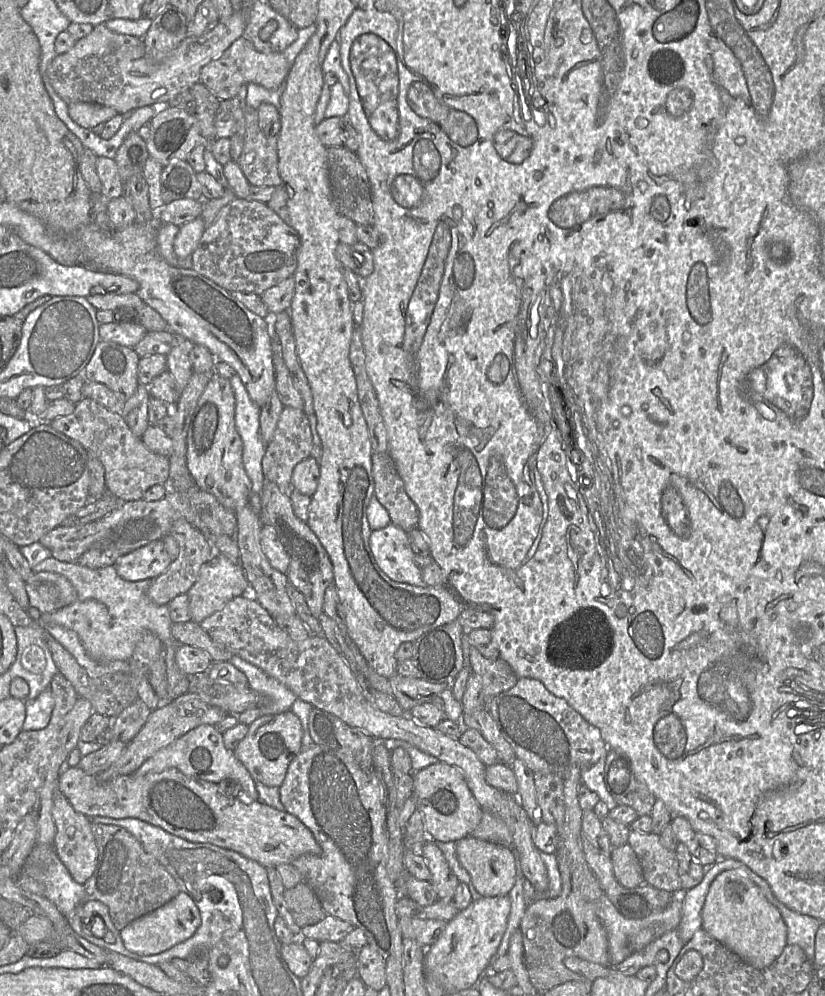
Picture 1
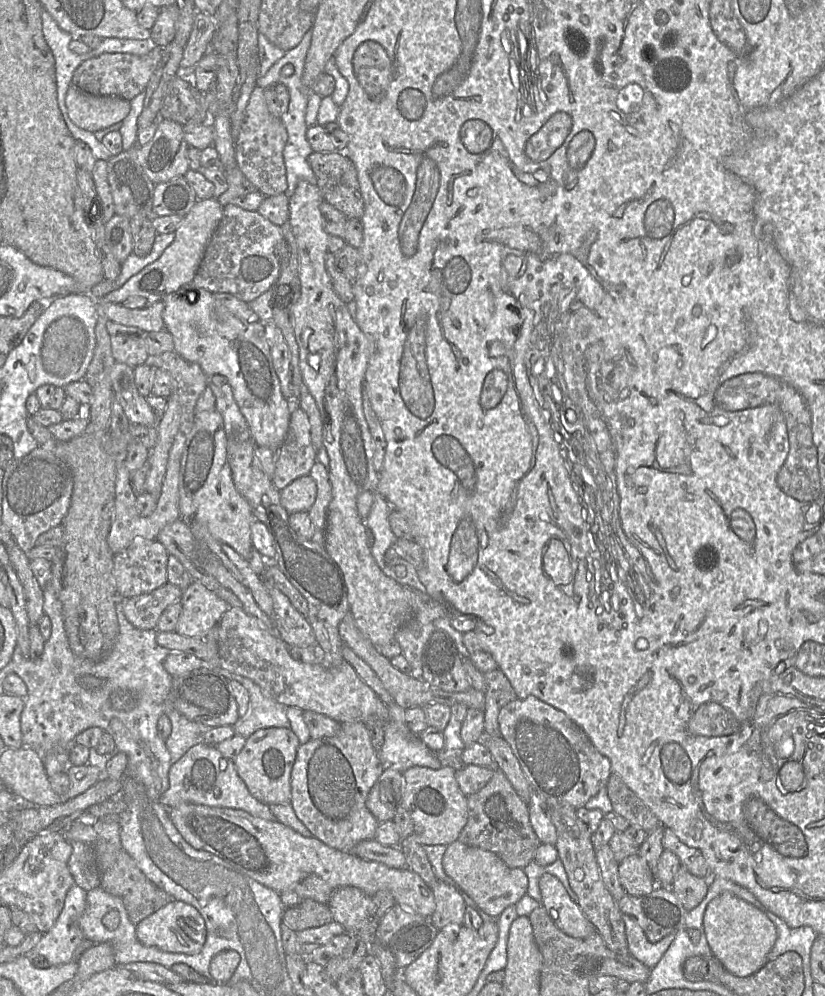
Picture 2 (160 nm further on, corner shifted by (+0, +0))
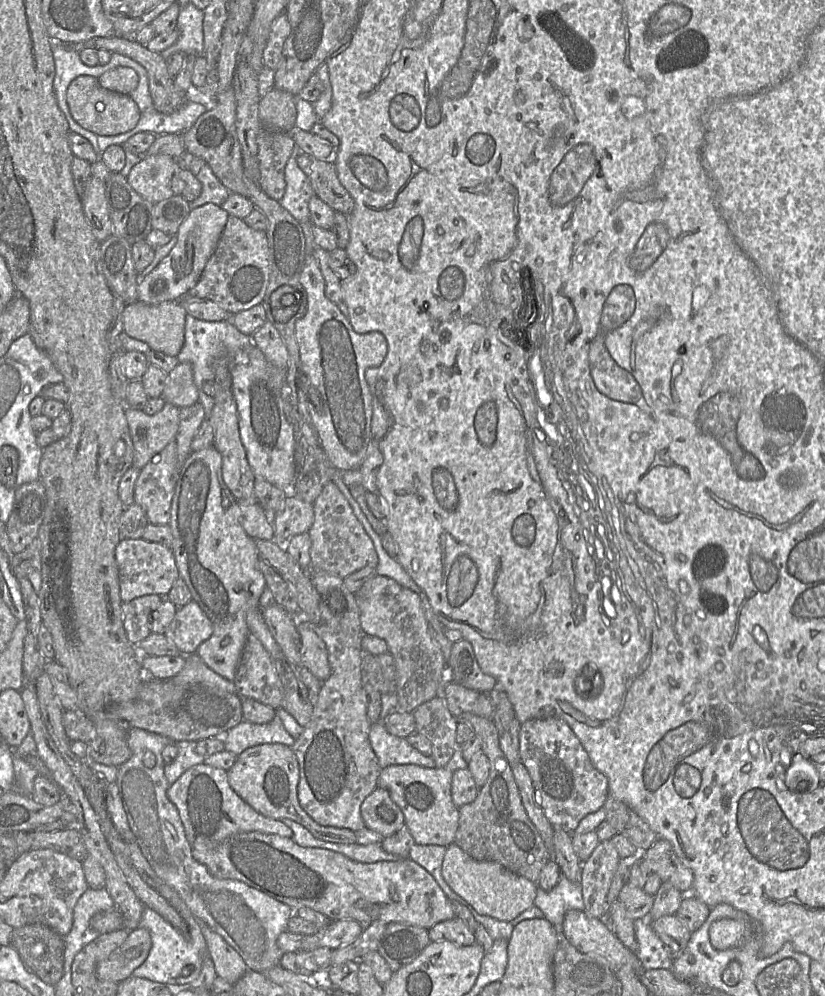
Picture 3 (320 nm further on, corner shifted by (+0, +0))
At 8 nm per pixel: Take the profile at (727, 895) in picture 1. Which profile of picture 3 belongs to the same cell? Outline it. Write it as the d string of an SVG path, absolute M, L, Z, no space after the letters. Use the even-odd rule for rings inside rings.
M720 919L713 922L709 928L709 940L716 950L727 950L740 946L754 932L758 933L753 922L741 922L735 919Z

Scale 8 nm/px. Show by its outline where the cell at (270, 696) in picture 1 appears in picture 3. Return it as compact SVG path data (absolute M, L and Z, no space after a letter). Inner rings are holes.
M278 715L266 724L256 724L243 719L235 727L227 730L221 738L225 750L237 757L244 750L261 744L279 743L292 747L297 739L286 731Z

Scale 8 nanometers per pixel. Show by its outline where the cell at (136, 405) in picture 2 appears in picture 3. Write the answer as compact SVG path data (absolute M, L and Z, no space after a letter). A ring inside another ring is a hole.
M170 403L153 415L143 410L125 408L133 443L132 466L141 470L171 442L176 441L180 409Z

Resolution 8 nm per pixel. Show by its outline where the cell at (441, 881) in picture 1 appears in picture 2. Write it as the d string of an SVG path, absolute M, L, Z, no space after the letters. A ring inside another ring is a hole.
M441 880L431 887L435 899L435 911L430 917L432 924L441 930L448 924L463 924L466 905L461 894Z

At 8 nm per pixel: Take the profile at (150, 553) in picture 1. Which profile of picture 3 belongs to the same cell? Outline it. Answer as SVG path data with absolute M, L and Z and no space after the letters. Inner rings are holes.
M143 538L121 539L114 554L118 569L119 594L122 602L128 602L144 595L166 597L179 578L171 549L161 543L150 542Z

